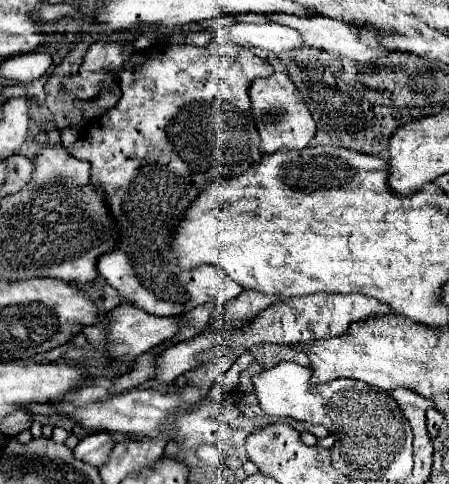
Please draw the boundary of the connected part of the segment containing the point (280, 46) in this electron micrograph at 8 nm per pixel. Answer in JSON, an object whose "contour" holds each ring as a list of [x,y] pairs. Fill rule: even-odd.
{"contour":[[[236,24],[230,28],[230,38],[246,48],[258,48],[272,54],[298,50],[304,40],[298,30],[282,24]]]}

